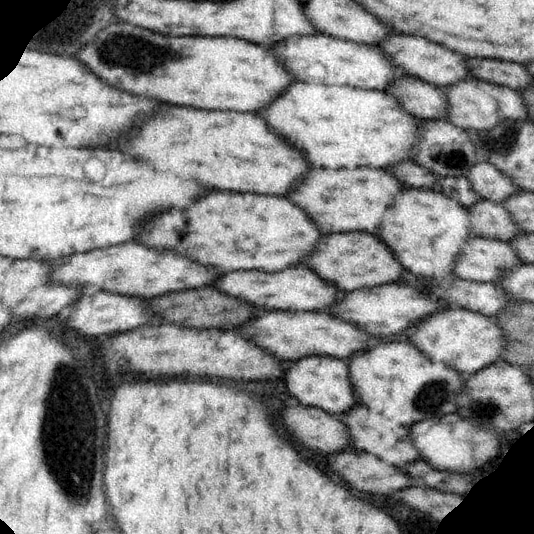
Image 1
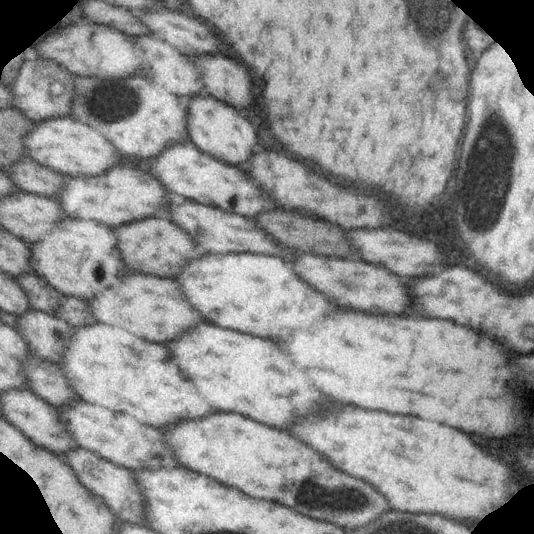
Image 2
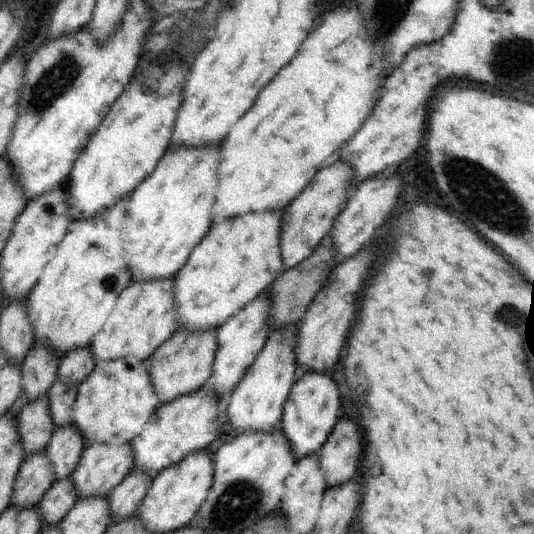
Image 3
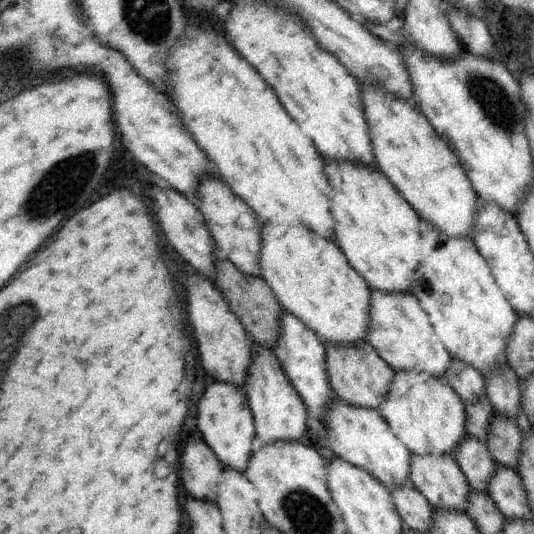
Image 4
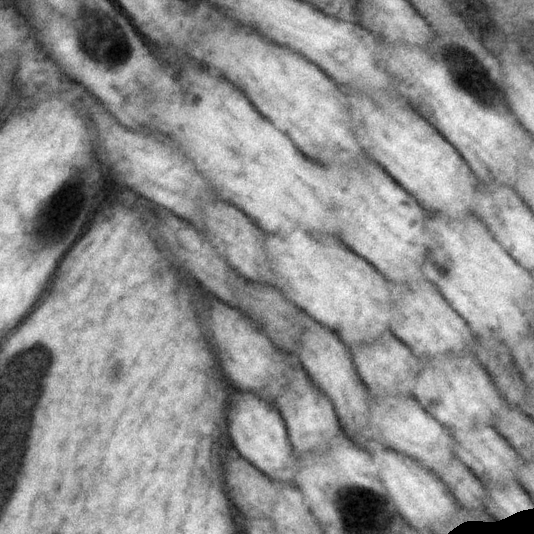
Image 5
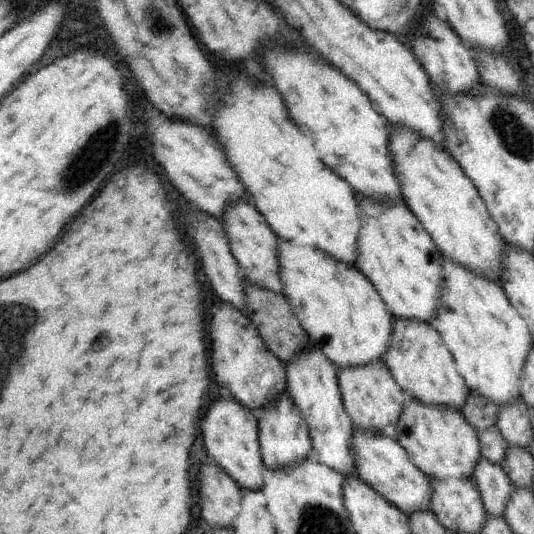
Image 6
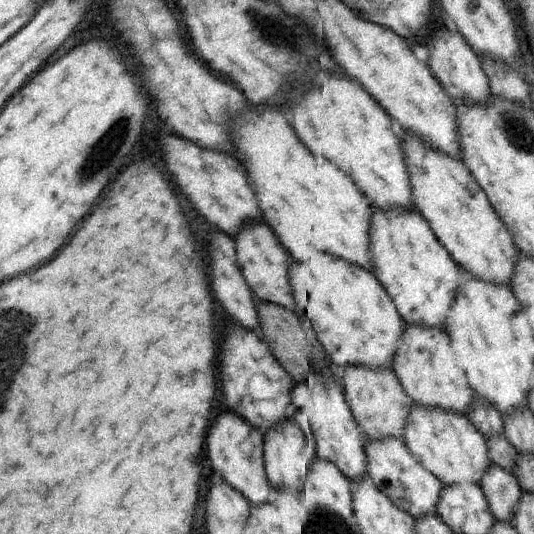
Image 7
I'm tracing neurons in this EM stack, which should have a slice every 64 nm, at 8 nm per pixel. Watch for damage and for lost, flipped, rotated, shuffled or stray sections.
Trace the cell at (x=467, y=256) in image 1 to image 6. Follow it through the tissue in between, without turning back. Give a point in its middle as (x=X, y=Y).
(x=456, y=504)

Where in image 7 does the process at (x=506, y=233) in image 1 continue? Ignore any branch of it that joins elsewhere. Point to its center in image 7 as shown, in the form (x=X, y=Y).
(x=500, y=488)

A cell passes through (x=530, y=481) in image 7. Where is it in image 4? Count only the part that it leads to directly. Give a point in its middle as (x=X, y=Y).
(x=504, y=436)

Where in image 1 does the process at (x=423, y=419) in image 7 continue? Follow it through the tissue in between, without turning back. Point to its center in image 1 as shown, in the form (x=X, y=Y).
(x=428, y=231)

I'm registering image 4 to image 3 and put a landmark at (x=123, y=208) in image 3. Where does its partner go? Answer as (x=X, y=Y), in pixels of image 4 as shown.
(x=410, y=208)

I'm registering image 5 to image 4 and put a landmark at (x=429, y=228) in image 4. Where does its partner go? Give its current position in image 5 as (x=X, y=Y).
(x=419, y=199)

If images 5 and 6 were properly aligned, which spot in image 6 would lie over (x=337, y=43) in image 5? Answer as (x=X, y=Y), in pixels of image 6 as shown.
(x=377, y=60)

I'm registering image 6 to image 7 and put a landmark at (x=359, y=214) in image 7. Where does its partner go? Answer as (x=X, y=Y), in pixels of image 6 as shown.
(x=359, y=222)

